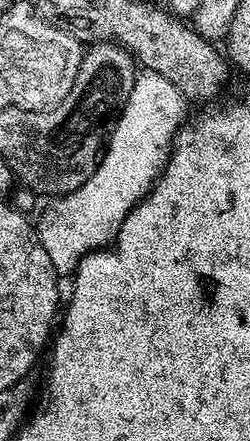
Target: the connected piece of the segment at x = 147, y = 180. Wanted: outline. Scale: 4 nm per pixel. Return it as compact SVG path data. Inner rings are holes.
M141 70L137 74L134 87L130 89L130 97L120 108L120 117L116 120L112 137L108 140L94 173L71 195L59 196L53 202L56 204L45 213L44 224L39 224L42 249L46 249L50 265L54 265L57 276L71 276L84 256L92 251L107 248L115 240L116 234L122 229L122 221L126 221L129 213L151 191L152 186L164 172L168 156L172 154L172 142L176 139L176 132L186 119L184 106L186 106L184 94L174 85L170 85L166 77L146 70Z

